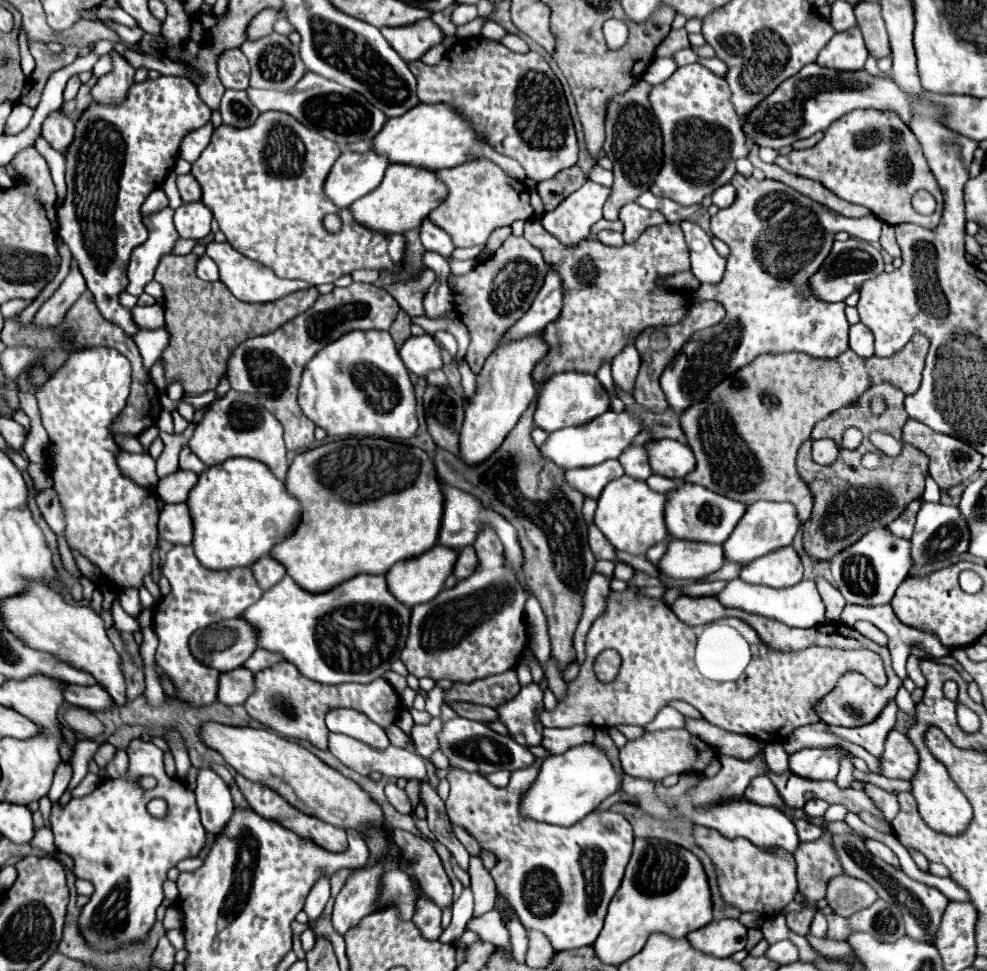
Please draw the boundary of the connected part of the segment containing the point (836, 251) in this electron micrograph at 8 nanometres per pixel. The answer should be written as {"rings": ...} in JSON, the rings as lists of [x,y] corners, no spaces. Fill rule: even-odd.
{"rings":[[[848,238],[846,242],[834,242],[828,258],[824,260],[824,264],[820,266],[820,270],[810,278],[808,288],[812,290],[812,294],[816,298],[820,298],[822,302],[842,302],[846,300],[852,292],[860,290],[860,286],[870,280],[876,278],[880,272],[884,270],[884,262],[880,252],[864,242],[864,240],[856,240],[856,238]]]}

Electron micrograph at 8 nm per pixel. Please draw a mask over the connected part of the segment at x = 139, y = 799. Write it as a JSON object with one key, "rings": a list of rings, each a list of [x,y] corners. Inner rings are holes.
{"rings":[[[136,738],[130,742],[126,752],[130,758],[128,778],[106,780],[92,794],[72,798],[64,806],[54,802],[50,810],[54,846],[58,852],[68,854],[74,860],[74,876],[94,884],[94,894],[80,910],[78,930],[88,946],[106,954],[148,938],[150,928],[156,922],[156,908],[164,900],[162,884],[166,880],[166,872],[176,866],[176,862],[198,856],[206,842],[196,794],[190,788],[184,788],[180,780],[166,776],[162,750],[152,742]],[[138,776],[154,776],[158,786],[154,790],[142,790],[134,784]],[[152,798],[164,798],[168,802],[168,818],[158,820],[148,814],[146,804]]]}

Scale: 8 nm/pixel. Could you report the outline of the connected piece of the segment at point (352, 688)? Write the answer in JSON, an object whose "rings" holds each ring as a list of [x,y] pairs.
{"rings":[[[276,662],[276,666],[268,666],[254,674],[254,692],[244,702],[244,708],[252,720],[286,738],[306,740],[318,750],[328,750],[328,728],[324,724],[324,716],[330,708],[336,706],[360,710],[380,728],[392,726],[402,710],[400,696],[384,678],[376,678],[370,684],[326,686],[310,678],[304,678],[290,662]]]}

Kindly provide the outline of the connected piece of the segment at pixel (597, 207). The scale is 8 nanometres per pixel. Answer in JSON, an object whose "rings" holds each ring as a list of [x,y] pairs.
{"rings":[[[588,180],[582,188],[564,198],[556,210],[544,212],[542,226],[564,244],[578,244],[590,238],[590,226],[602,218],[602,206],[608,194],[608,188]]]}

